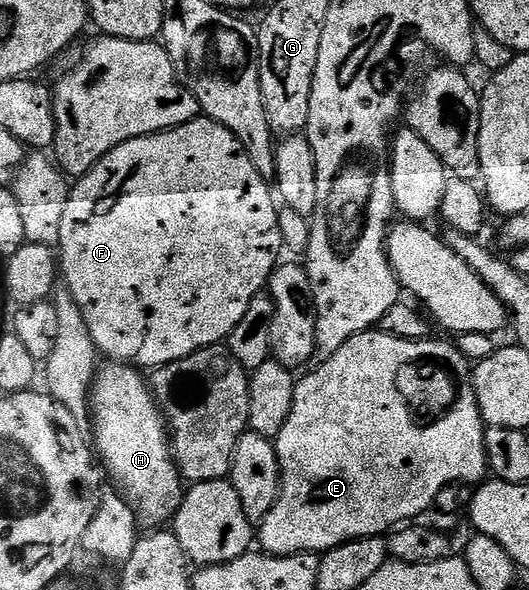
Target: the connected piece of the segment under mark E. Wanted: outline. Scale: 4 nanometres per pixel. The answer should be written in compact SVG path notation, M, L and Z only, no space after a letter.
M377 330L361 332L348 338L348 342L344 342L344 346L340 346L340 350L336 350L336 354L328 358L328 362L318 364L315 369L315 372L307 371L305 373L307 376L303 380L301 377L295 383L288 422L284 422L284 430L280 430L276 437L280 487L276 502L270 513L260 521L260 527L256 532L256 540L259 545L262 543L260 548L263 553L272 556L299 556L302 552L325 554L342 544L347 544L350 540L362 540L365 536L382 536L387 530L394 530L407 522L417 521L414 519L425 514L439 494L451 486L459 486L458 484L474 486L487 479L487 427L482 423L482 415L476 402L472 364L462 357L460 349L453 348L448 341L433 338L401 340Z

